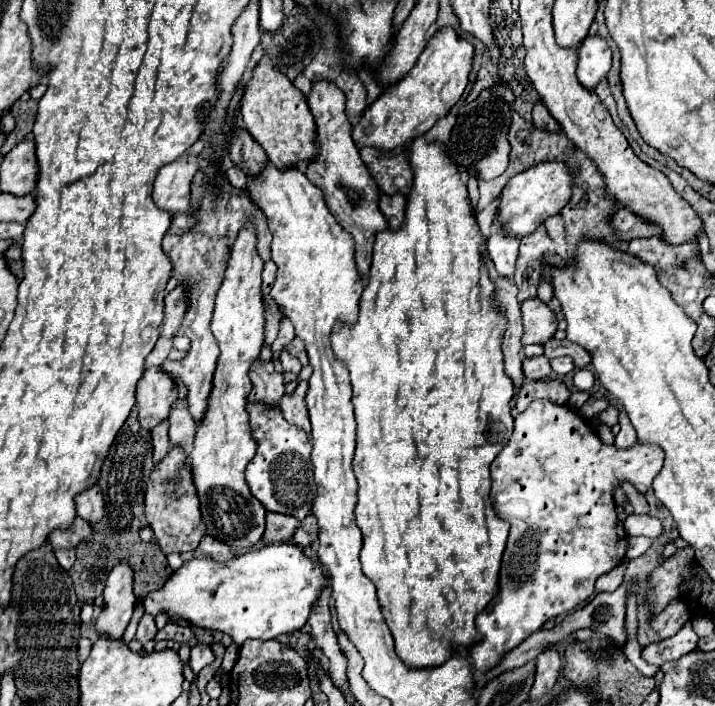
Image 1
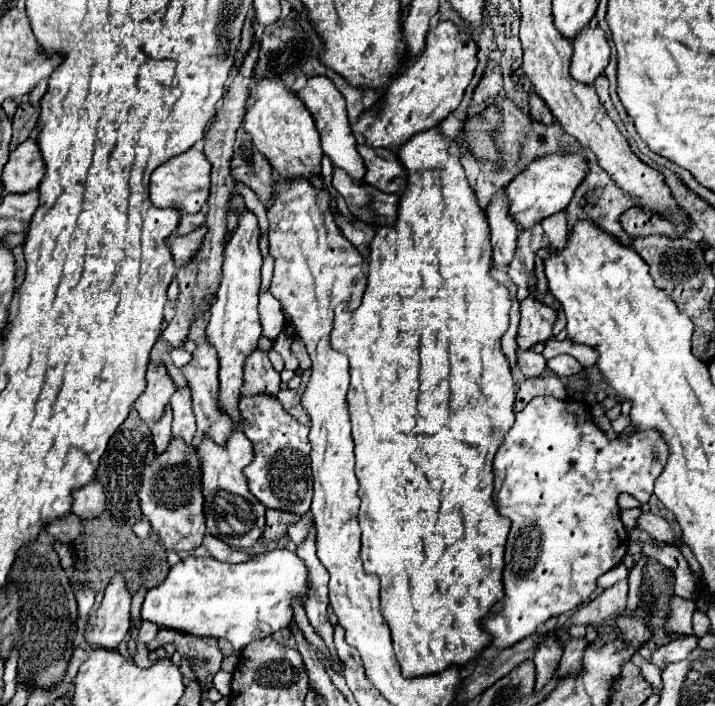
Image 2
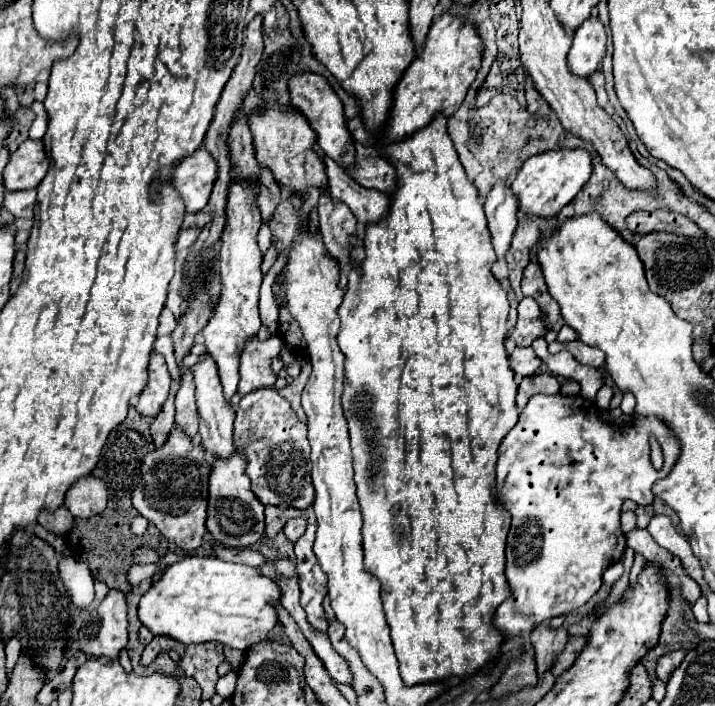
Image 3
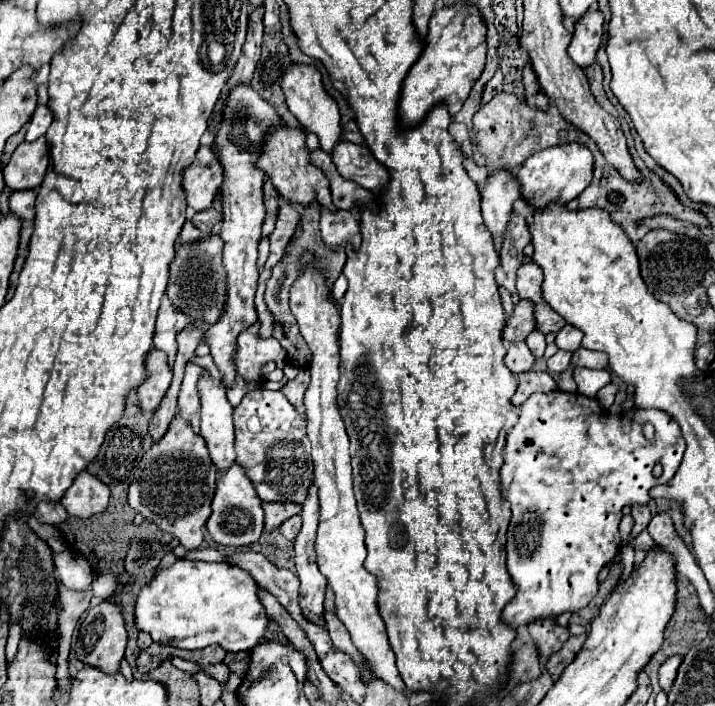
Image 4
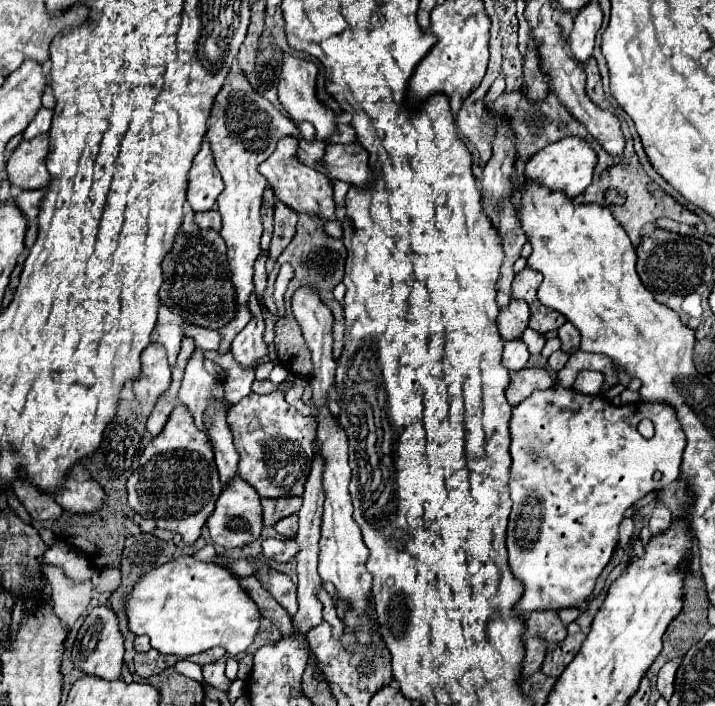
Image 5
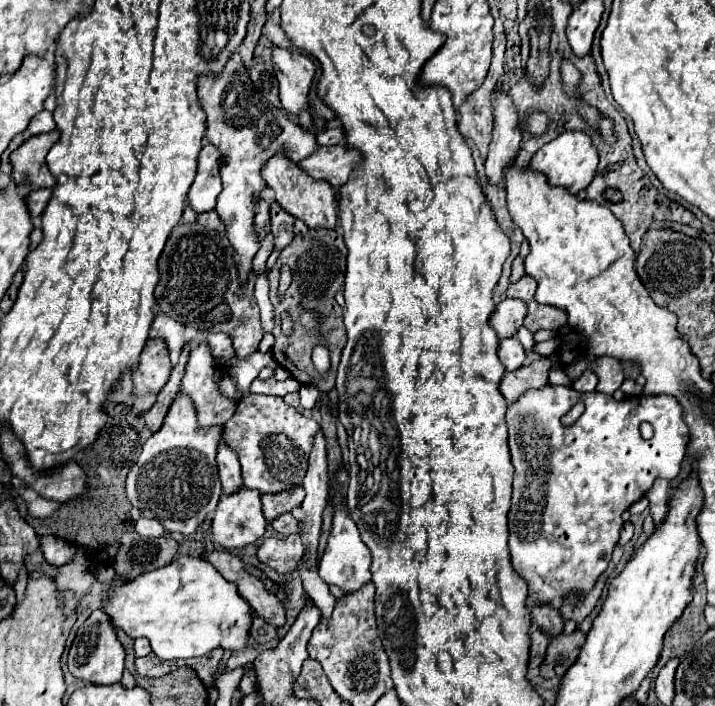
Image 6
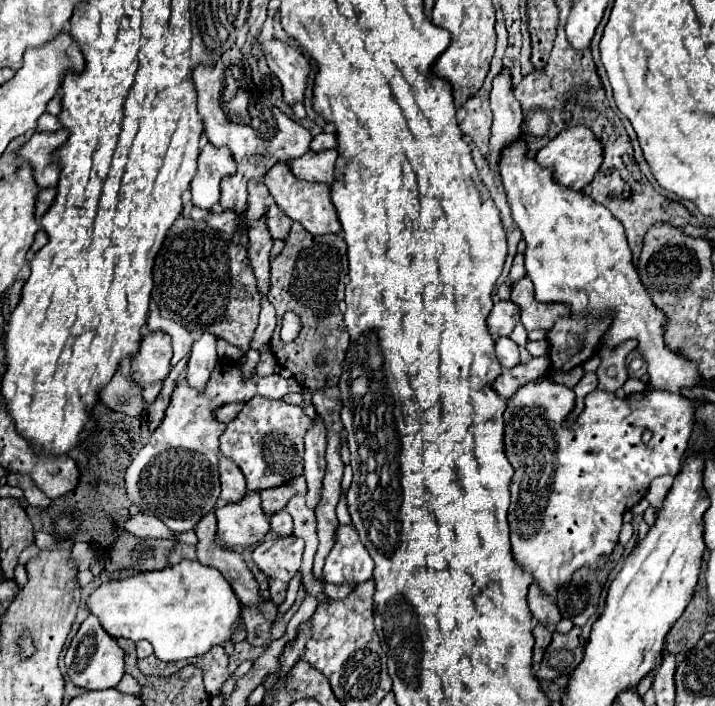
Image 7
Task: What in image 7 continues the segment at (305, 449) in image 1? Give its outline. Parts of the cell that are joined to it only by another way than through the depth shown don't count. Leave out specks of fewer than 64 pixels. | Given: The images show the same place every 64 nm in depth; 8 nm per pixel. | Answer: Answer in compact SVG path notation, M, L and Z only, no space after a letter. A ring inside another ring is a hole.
M256 396L244 404L242 412L232 422L228 422L226 432L220 436L220 454L236 462L236 466L246 476L250 492L274 488L286 484L292 478L288 474L302 474L302 438L308 426L312 426L312 420L300 406L290 406L284 400L268 400Z

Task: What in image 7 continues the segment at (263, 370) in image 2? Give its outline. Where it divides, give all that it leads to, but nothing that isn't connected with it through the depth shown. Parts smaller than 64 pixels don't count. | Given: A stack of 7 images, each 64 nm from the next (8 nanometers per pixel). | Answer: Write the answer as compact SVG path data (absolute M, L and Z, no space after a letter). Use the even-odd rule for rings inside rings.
M180 216L168 230L164 244L156 254L152 274L154 274L152 300L156 302L164 318L174 320L188 330L200 328L202 332L212 332L244 352L250 350L250 342L258 326L260 294L256 290L256 278L252 274L252 268L248 266L246 248L234 244L232 236L210 228L206 222L194 222L192 218Z

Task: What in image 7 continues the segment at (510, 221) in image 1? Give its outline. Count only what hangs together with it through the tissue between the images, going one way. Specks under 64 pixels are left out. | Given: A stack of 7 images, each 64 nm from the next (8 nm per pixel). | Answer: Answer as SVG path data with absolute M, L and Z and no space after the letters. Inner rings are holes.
M572 126L562 130L556 138L552 138L536 156L536 160L542 166L554 166L554 180L562 186L574 188L574 190L582 190L584 186L588 186L594 178L594 174L598 172L602 160L604 160L604 148L600 144L600 140L596 138L596 134L592 134L592 130L588 126Z

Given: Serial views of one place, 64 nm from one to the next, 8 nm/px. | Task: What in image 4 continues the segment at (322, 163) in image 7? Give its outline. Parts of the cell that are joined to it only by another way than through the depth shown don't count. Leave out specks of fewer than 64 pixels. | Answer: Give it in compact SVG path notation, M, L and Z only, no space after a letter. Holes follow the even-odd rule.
M340 142L332 148L330 156L342 178L356 182L370 192L380 190L388 182L388 170L384 170L362 144Z

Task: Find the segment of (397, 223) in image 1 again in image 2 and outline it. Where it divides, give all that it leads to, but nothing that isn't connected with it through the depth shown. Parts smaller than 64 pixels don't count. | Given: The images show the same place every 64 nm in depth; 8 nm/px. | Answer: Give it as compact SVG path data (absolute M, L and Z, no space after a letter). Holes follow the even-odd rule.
M336 166L332 168L332 186L348 202L350 212L362 222L370 226L396 222L396 210L398 210L396 194L384 194L372 186L358 184L344 170Z

